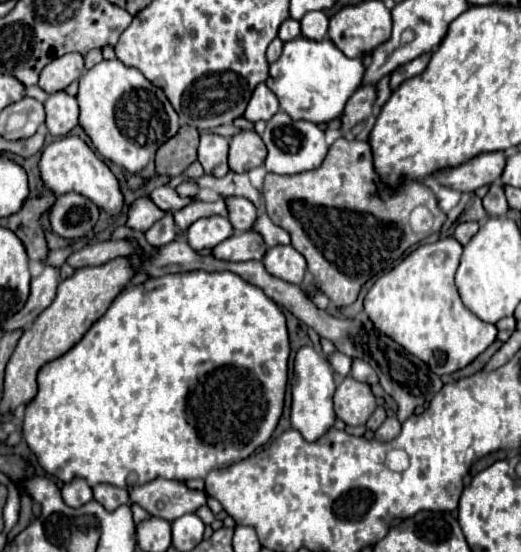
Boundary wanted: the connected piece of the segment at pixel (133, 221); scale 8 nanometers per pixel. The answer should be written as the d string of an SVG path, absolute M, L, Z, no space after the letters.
M144 196L144 198L138 198L132 202L132 206L128 210L126 226L132 230L146 232L162 216L164 216L164 212L160 208L156 208L148 196Z

